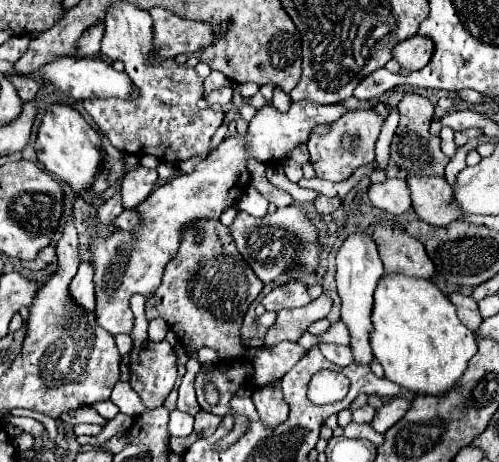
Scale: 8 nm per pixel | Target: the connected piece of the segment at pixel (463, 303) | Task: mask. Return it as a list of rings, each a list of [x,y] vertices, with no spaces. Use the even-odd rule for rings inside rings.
[[[456,291],[456,293],[450,293],[448,299],[450,299],[450,303],[456,307],[458,319],[462,319],[462,323],[464,323],[468,329],[476,331],[476,329],[480,327],[480,323],[482,323],[482,317],[480,317],[480,313],[478,313],[478,303],[476,303],[472,297],[462,295],[462,293],[458,293],[458,291]]]

